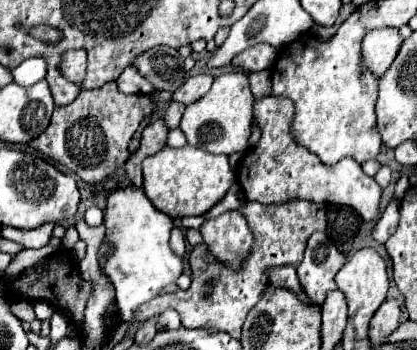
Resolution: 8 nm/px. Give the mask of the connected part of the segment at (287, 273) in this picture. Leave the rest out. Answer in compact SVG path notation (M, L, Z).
M272 268L268 278L270 278L270 284L284 284L288 288L296 288L300 292L302 300L308 302L304 292L302 292L302 288L300 288L300 282L298 282L298 276L296 276L296 268Z

